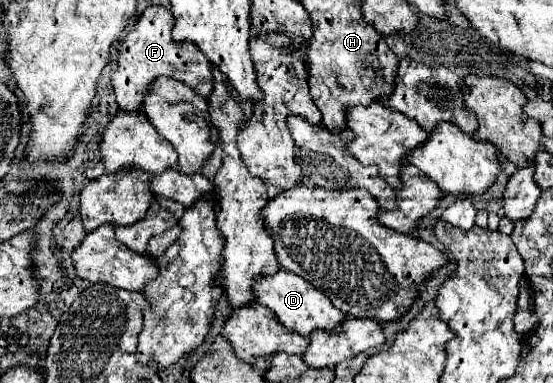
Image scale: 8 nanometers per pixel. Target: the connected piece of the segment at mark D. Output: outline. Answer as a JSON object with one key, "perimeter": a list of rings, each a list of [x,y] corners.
{"perimeter":[[[279,270],[271,276],[259,276],[259,280],[253,284],[253,294],[255,294],[257,304],[271,308],[275,312],[275,316],[283,322],[285,328],[299,332],[301,336],[307,336],[315,328],[331,330],[331,328],[335,328],[335,324],[345,320],[345,314],[339,312],[331,304],[331,300],[327,300],[327,296],[323,292],[319,292],[311,284],[307,284],[301,276],[295,276],[293,272],[287,272],[287,270]]]}

